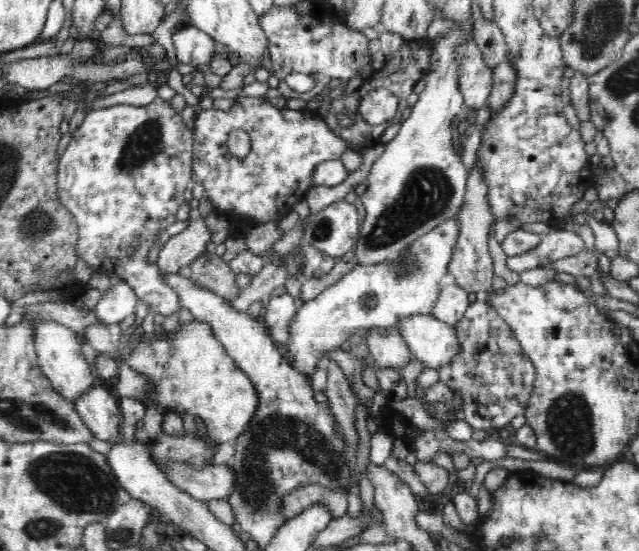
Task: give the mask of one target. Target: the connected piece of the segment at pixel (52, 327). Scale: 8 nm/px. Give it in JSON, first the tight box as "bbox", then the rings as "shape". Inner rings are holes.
{"bbox":[26,317,97,404],"shape":[[[26,317],[35,325],[35,348],[37,362],[44,375],[51,381],[53,388],[64,400],[74,404],[80,397],[88,394],[90,387],[97,385],[96,378],[92,376],[92,370],[88,366],[84,354],[82,354],[80,337],[69,328],[52,320],[40,320],[35,317]]]}

